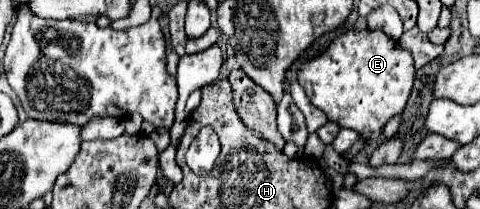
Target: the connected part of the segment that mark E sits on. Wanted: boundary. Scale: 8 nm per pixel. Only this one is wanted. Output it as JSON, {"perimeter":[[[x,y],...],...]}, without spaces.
{"perimeter":[[[351,30],[333,40],[321,56],[301,66],[299,84],[329,120],[357,130],[361,138],[375,140],[387,120],[405,110],[413,88],[413,58],[381,30]]]}

